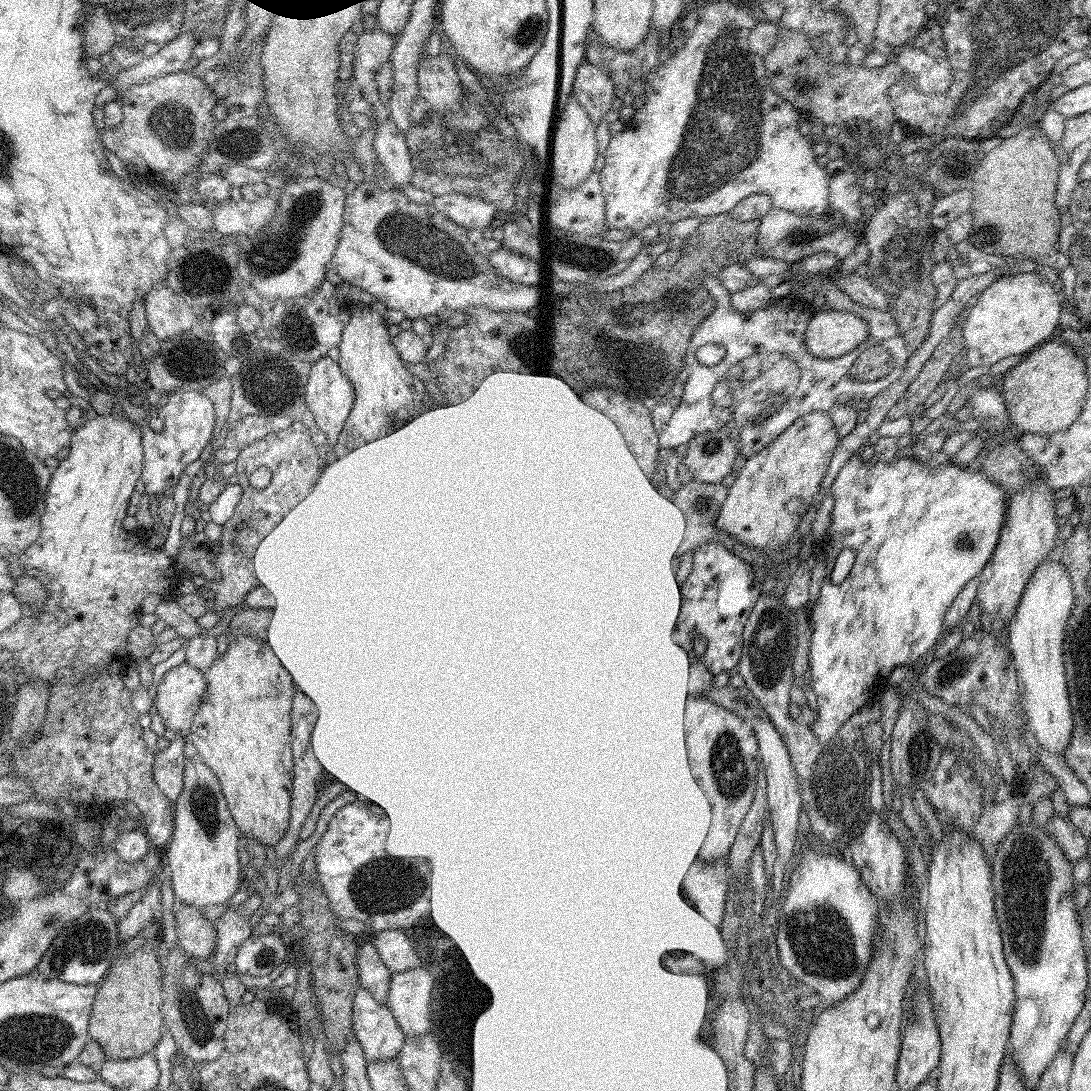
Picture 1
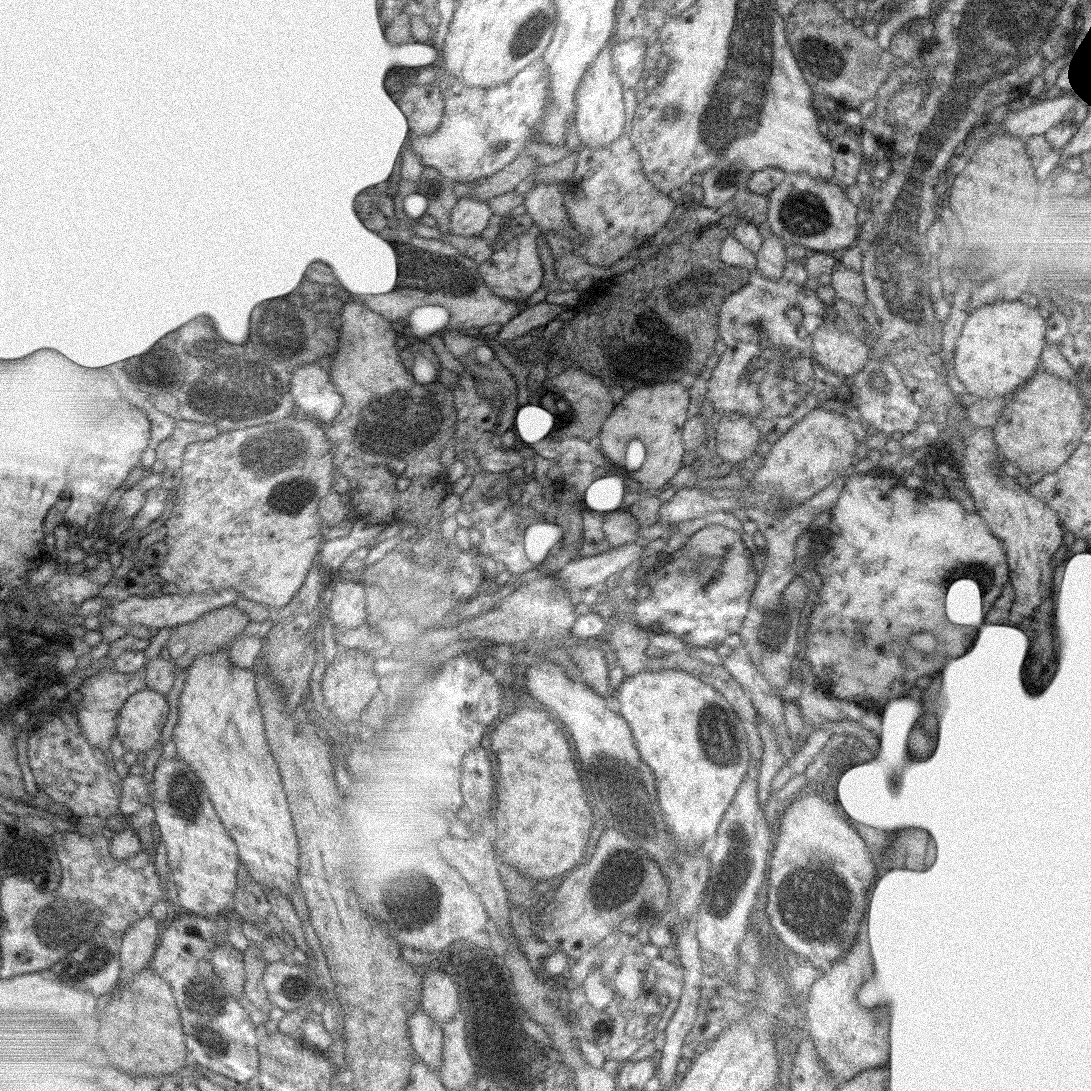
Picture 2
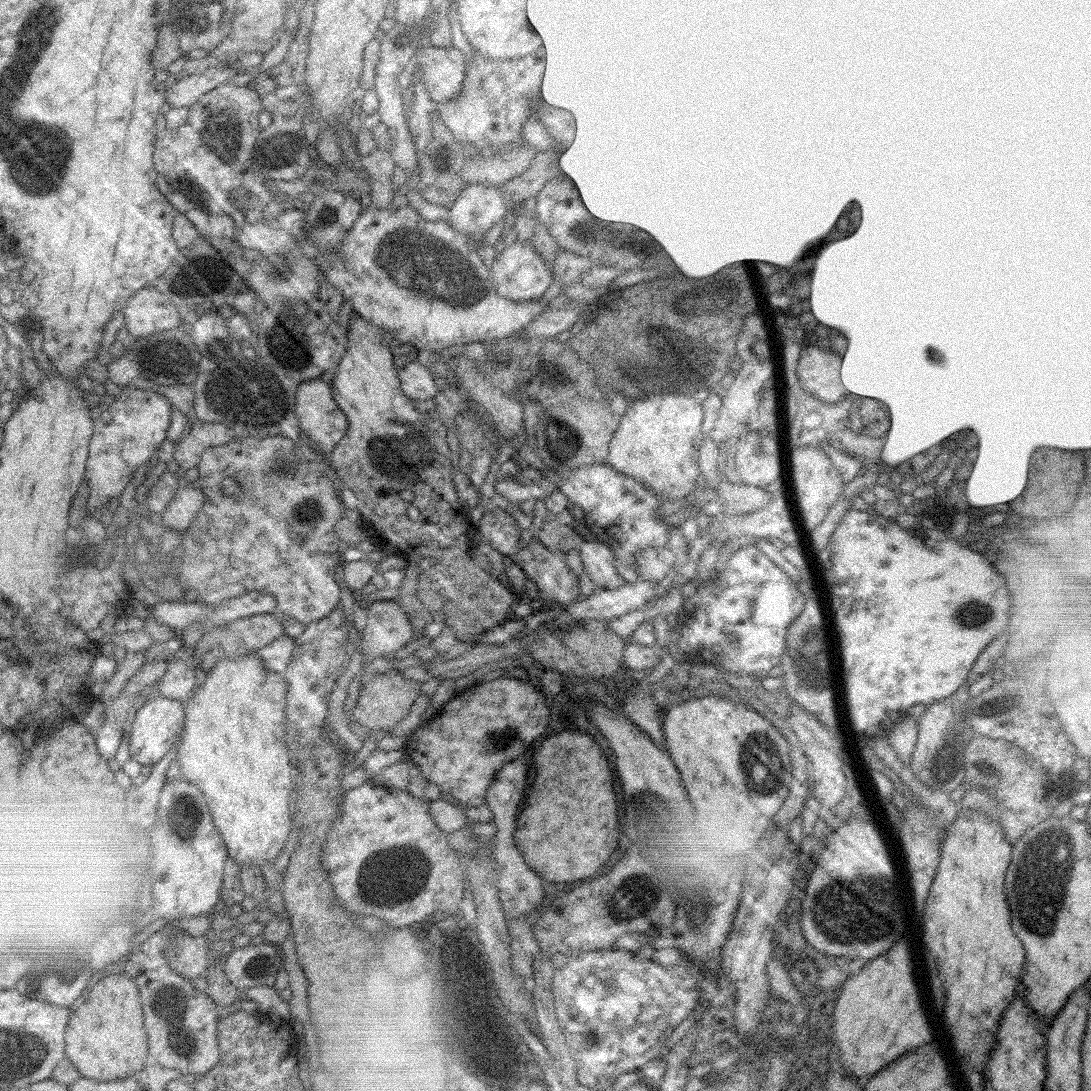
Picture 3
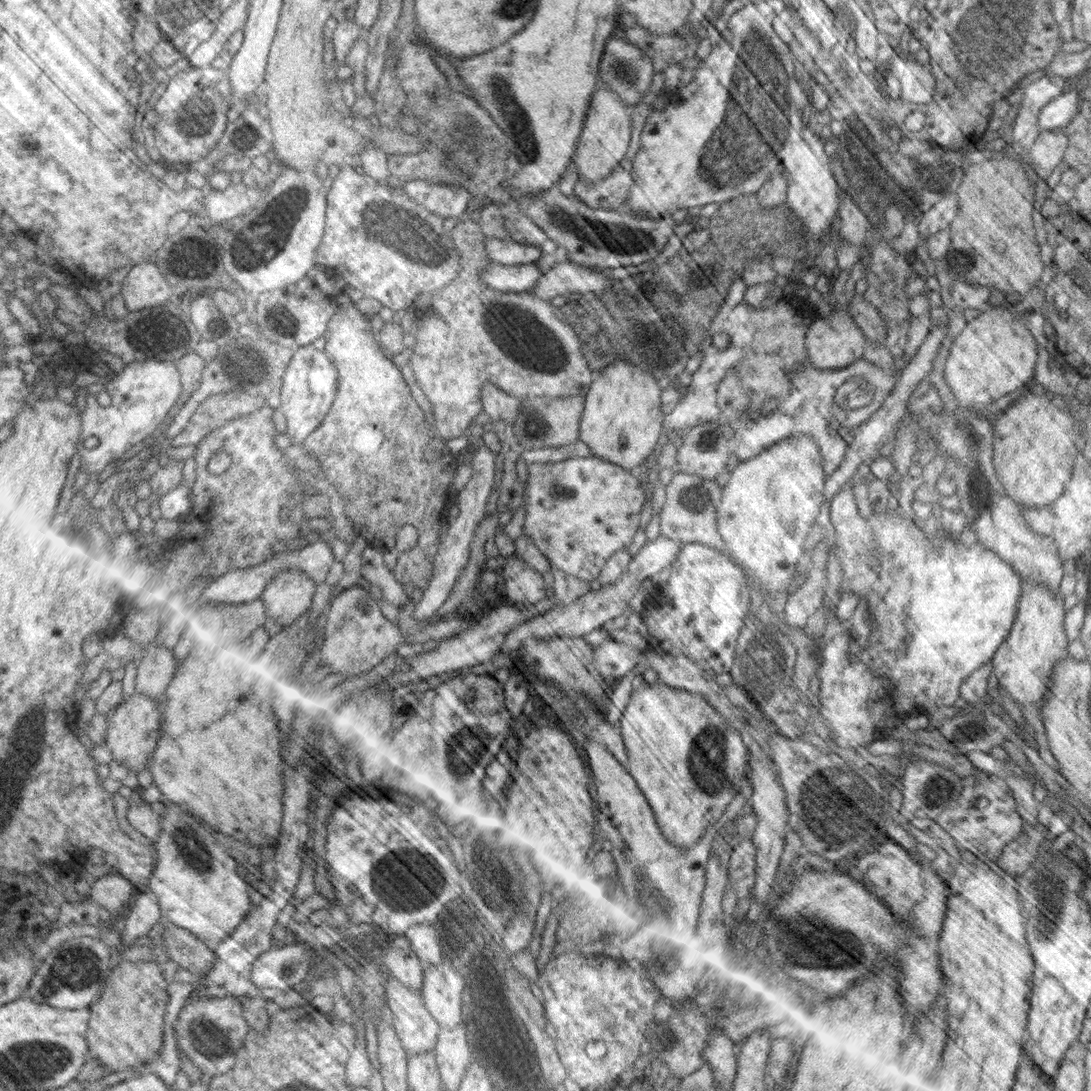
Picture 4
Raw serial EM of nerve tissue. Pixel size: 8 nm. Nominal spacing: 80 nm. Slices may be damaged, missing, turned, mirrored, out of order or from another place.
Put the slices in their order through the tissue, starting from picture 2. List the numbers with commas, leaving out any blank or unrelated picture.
2, 3, 1, 4

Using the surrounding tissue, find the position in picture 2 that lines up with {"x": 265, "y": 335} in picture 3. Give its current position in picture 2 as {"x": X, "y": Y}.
{"x": 258, "y": 333}

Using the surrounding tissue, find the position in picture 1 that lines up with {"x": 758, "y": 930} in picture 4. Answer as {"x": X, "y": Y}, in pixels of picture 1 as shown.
{"x": 781, "y": 934}

